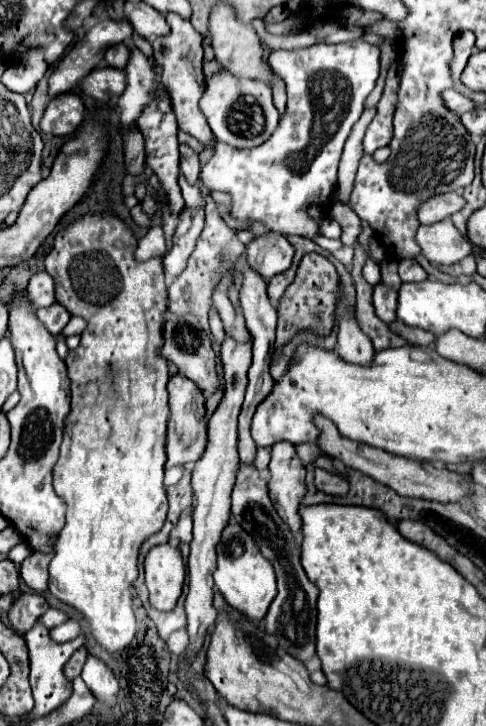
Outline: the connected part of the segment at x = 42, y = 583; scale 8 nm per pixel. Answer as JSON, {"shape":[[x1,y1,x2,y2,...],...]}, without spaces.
{"shape":[[32,552,22,562,22,580,26,586,34,592,46,592,48,590,48,564,52,560,52,554,38,554]]}

